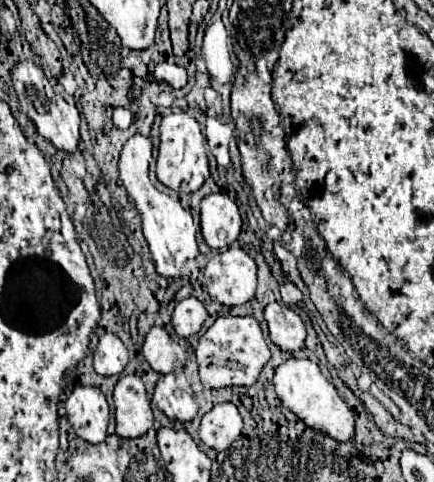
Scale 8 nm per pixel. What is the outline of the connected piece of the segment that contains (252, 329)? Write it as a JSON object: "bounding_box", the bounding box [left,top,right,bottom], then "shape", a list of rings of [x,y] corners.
{"bounding_box":[196,315,270,389],"shape":[[[224,315],[218,317],[214,325],[200,337],[196,357],[202,385],[210,389],[222,389],[230,385],[254,385],[262,367],[270,361],[270,349],[264,341],[258,321],[252,315]]]}

